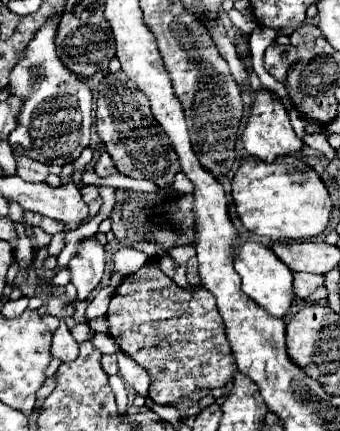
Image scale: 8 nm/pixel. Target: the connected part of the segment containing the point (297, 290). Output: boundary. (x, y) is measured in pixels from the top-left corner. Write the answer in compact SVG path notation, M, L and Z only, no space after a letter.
M294 275L294 295L296 297L308 297L312 291L316 291L320 285L324 285L324 275Z

